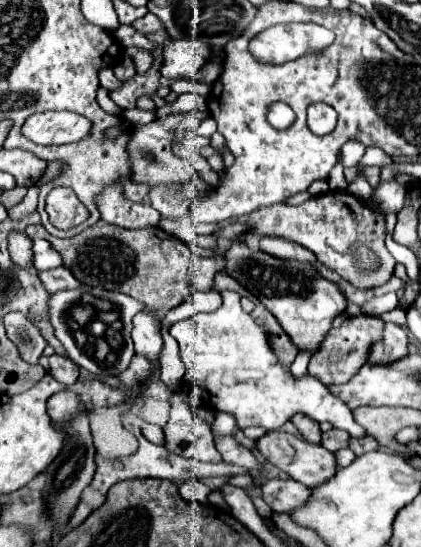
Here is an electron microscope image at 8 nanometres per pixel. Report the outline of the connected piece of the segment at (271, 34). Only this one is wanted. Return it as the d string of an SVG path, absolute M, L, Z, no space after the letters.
M309 22L307 24L277 24L277 26L267 28L259 36L255 36L249 44L249 50L261 62L285 64L289 60L297 60L307 54L321 54L321 50L325 50L329 44L333 44L334 40L335 34L319 24L309 24Z

